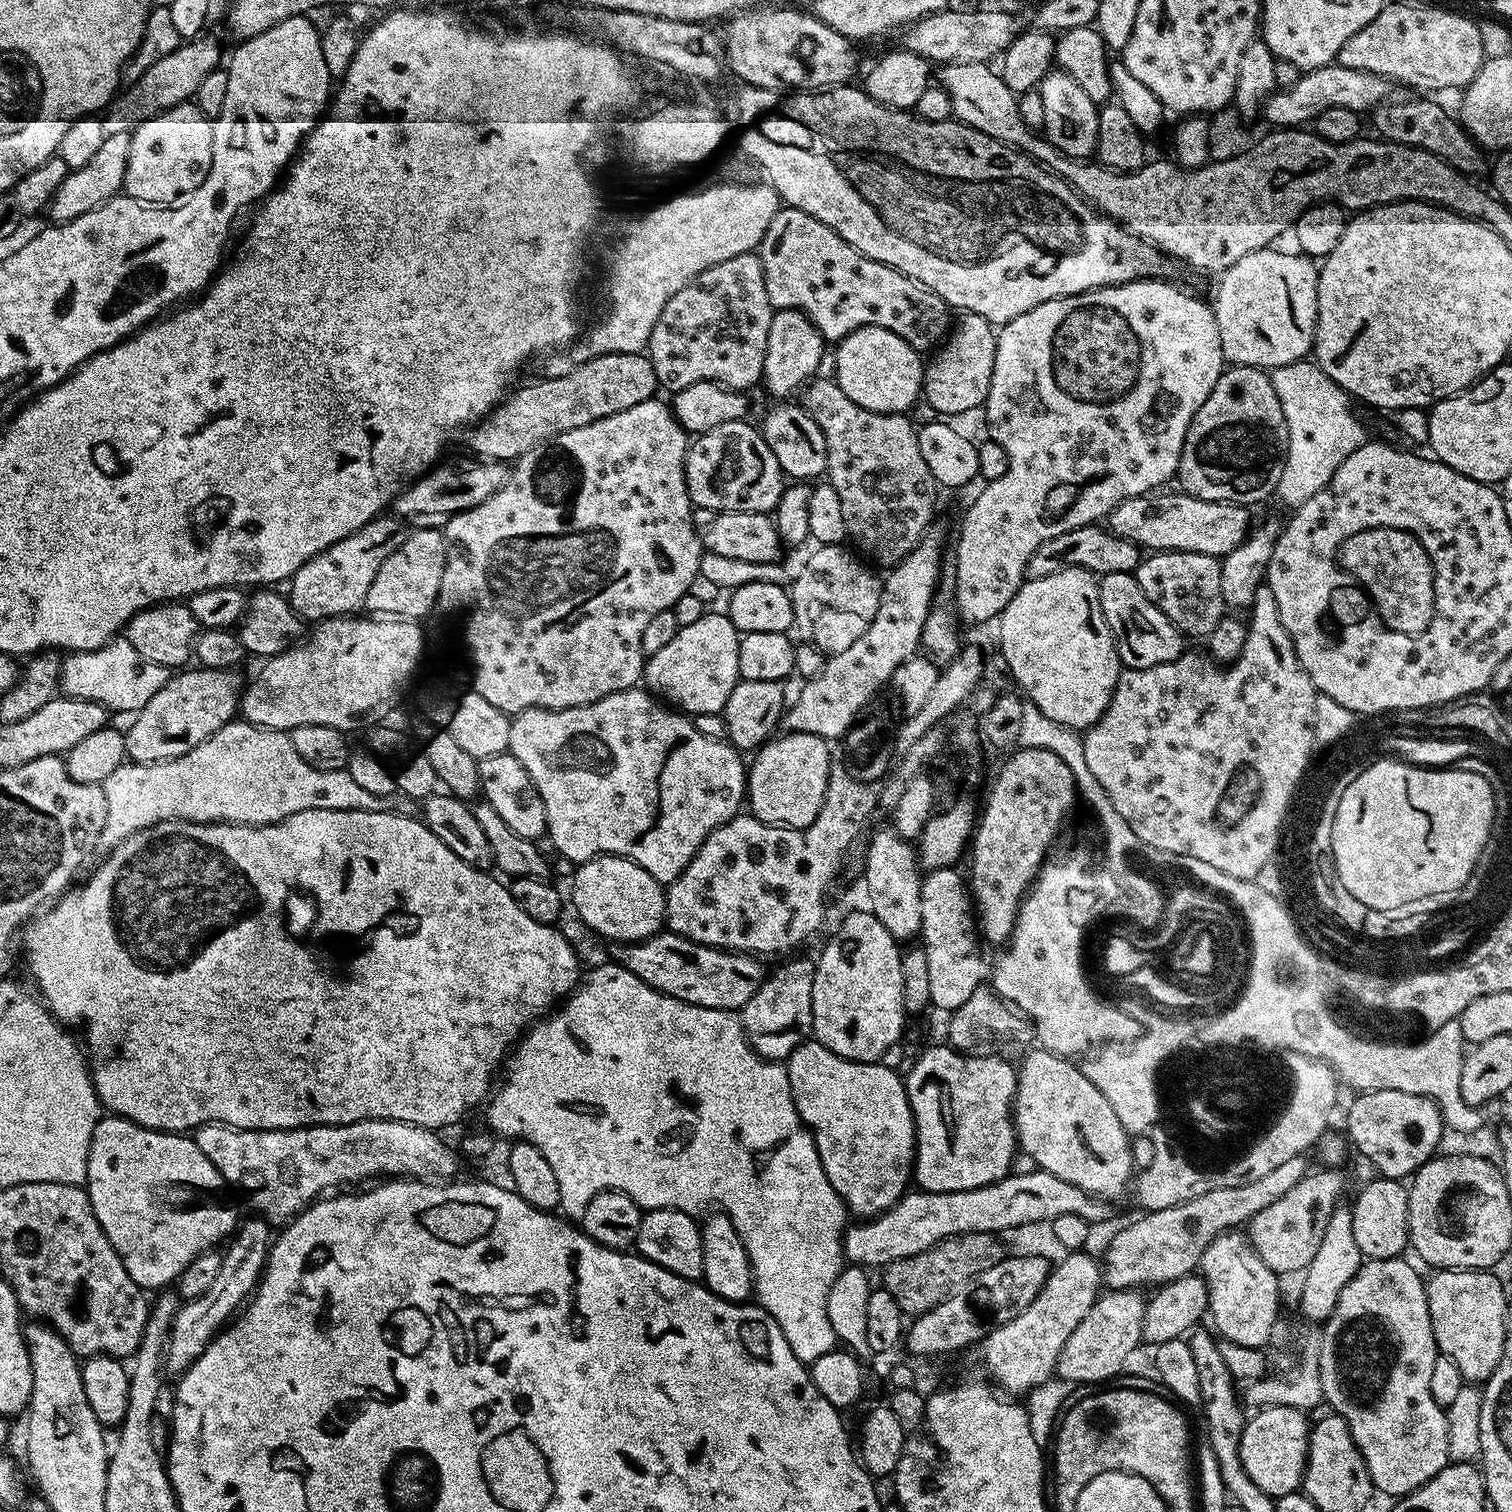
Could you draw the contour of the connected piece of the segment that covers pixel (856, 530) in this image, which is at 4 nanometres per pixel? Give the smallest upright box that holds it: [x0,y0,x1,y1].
[806,388,936,566]

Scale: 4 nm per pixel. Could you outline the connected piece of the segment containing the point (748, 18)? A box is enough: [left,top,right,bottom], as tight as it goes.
[726,8,856,90]

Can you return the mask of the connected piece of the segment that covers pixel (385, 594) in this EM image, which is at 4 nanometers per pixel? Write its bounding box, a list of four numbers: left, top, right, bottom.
[364,528,448,621]

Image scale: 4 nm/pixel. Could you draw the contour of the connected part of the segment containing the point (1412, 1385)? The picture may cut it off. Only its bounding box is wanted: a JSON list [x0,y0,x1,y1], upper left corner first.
[1319,1258,1450,1498]

